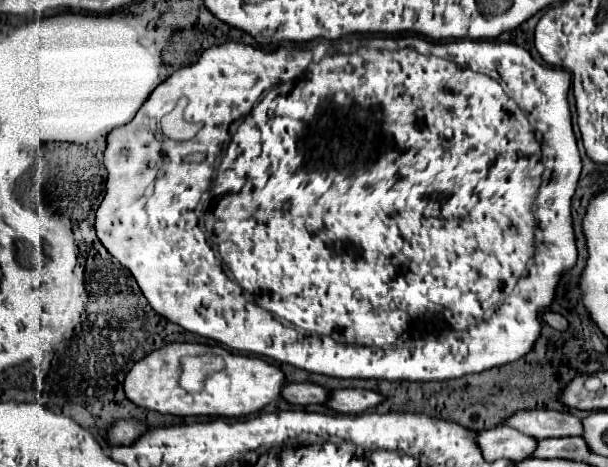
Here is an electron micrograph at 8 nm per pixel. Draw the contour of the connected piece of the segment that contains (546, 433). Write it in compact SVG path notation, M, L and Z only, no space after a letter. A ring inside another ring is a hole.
M517 410L515 416L501 424L511 426L513 430L519 430L521 434L527 434L535 440L583 434L581 420L559 410Z

